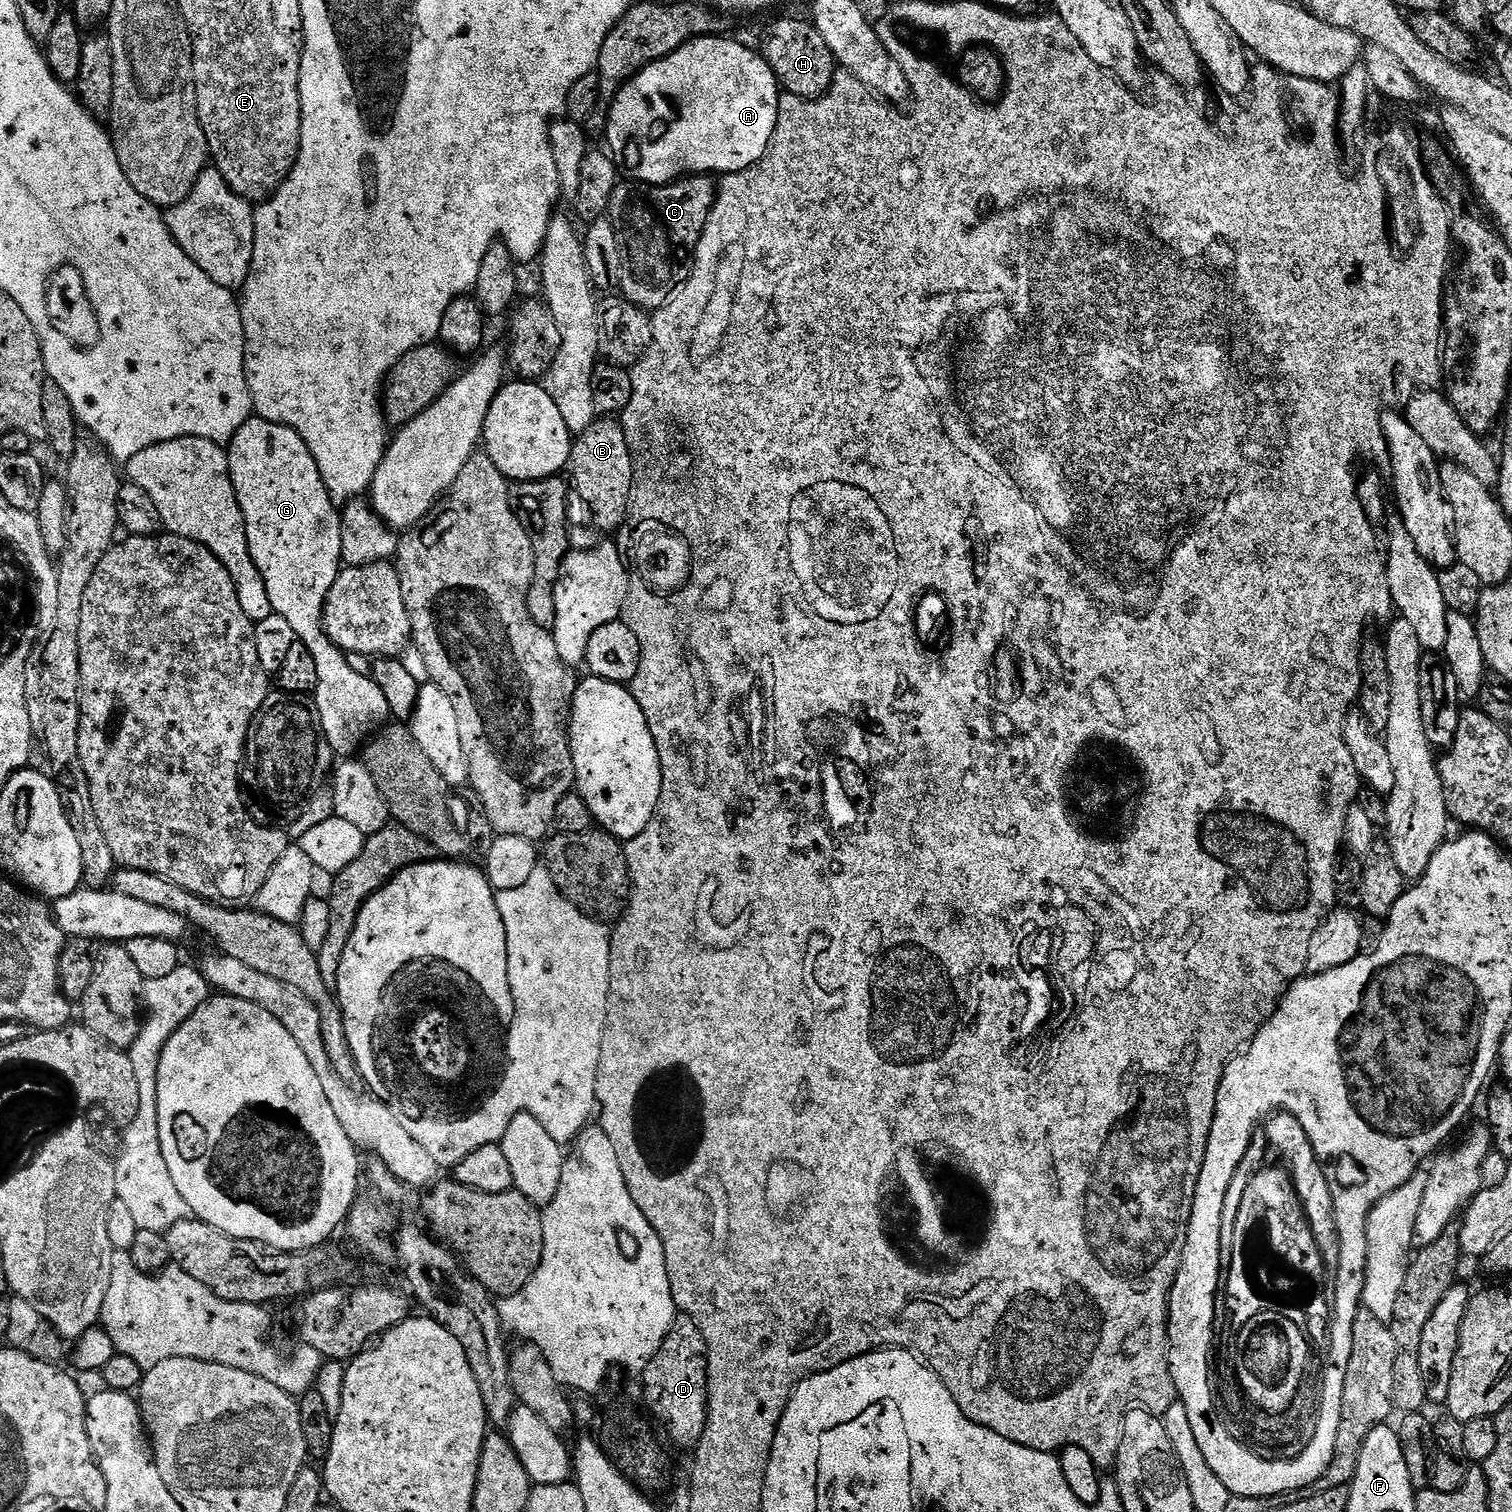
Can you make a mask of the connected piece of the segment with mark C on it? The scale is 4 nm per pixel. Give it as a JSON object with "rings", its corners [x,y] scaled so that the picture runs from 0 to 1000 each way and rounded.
{"rings":[[[456,115],[444,122],[421,124],[421,127],[413,130],[405,136],[404,142],[411,162],[411,169],[414,177],[418,179],[418,185],[411,185],[409,192],[412,198],[421,201],[427,205],[433,205],[438,202],[442,196],[447,192],[450,183],[450,172],[452,169],[457,170],[460,166],[463,155],[466,153],[468,142],[471,140],[471,135],[474,132],[474,122],[471,122],[472,117],[468,115]]]}

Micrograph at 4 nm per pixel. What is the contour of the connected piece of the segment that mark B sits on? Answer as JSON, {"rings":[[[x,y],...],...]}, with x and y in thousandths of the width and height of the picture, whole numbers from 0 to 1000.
{"rings":[[[395,276],[392,281],[380,289],[378,300],[376,304],[375,312],[377,314],[377,320],[385,330],[389,333],[390,339],[394,342],[396,339],[407,339],[407,336],[415,335],[415,330],[419,326],[419,313],[418,311],[418,301],[414,292],[412,280],[407,276]]]}

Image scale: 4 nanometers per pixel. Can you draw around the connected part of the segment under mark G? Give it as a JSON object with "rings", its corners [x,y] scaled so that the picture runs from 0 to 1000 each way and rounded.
{"rings":[[[167,274],[166,278],[156,285],[153,291],[151,292],[149,298],[151,313],[161,343],[161,355],[164,359],[164,366],[171,380],[175,383],[175,390],[177,394],[177,401],[182,407],[189,409],[196,424],[201,426],[202,430],[205,430],[205,433],[208,433],[208,440],[210,442],[208,462],[212,483],[214,485],[223,501],[235,501],[239,497],[239,490],[245,487],[247,483],[257,478],[259,470],[255,464],[255,459],[253,459],[245,446],[240,447],[233,443],[229,432],[214,417],[214,399],[218,393],[218,388],[221,388],[226,377],[226,339],[224,338],[224,334],[218,329],[217,322],[213,319],[205,298],[200,292],[198,288],[188,280],[182,280]]]}

